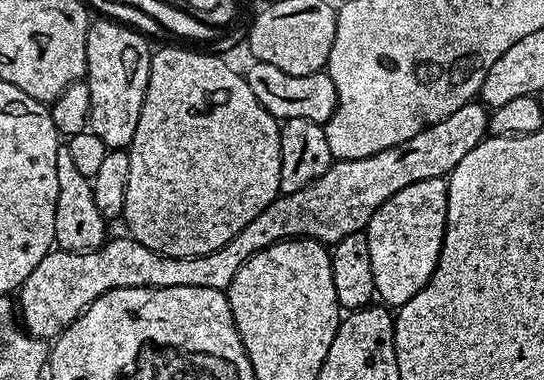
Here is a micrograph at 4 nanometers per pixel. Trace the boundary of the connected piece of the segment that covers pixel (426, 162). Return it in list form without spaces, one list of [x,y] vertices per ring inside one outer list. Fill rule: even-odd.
[[[474,101],[455,109],[455,113],[451,113],[451,117],[443,117],[443,121],[430,123],[419,133],[415,133],[415,137],[411,137],[391,149],[383,149],[383,153],[375,153],[371,157],[359,157],[358,159],[338,159],[329,166],[327,173],[323,173],[323,177],[311,181],[311,185],[307,185],[307,189],[299,189],[299,193],[290,195],[278,195],[277,200],[271,205],[267,205],[267,209],[263,209],[263,213],[259,213],[259,217],[255,217],[255,221],[251,221],[251,225],[247,225],[247,229],[235,233],[235,237],[231,237],[231,241],[227,241],[227,245],[223,245],[223,249],[215,249],[215,253],[207,253],[203,257],[179,257],[178,259],[167,257],[147,249],[147,245],[139,245],[139,241],[128,237],[110,238],[93,251],[54,249],[43,257],[43,261],[39,261],[39,265],[35,265],[35,269],[31,269],[31,273],[21,284],[19,288],[19,296],[21,295],[19,318],[30,335],[36,339],[52,341],[63,333],[63,329],[67,329],[67,325],[71,325],[88,309],[91,301],[103,297],[103,293],[107,293],[111,289],[191,285],[199,289],[225,291],[231,285],[231,281],[235,281],[235,273],[239,273],[239,269],[250,257],[271,245],[283,242],[284,239],[315,239],[318,243],[326,245],[343,241],[343,237],[351,237],[351,233],[364,231],[368,227],[371,217],[379,209],[379,205],[383,205],[383,201],[395,197],[395,193],[399,193],[399,189],[407,189],[407,185],[415,185],[415,181],[431,181],[448,177],[455,169],[455,165],[459,165],[459,161],[463,161],[463,157],[467,157],[467,153],[471,153],[471,149],[475,149],[475,145],[479,145],[487,138],[489,117],[490,112],[480,102]]]

